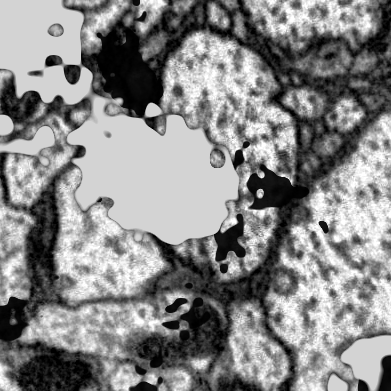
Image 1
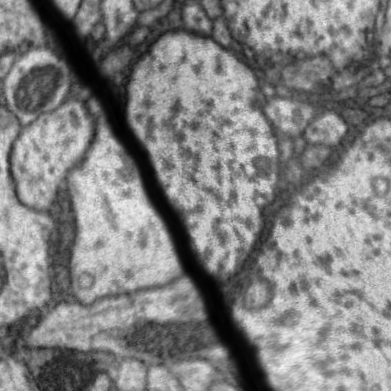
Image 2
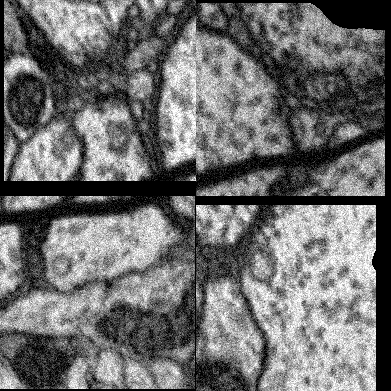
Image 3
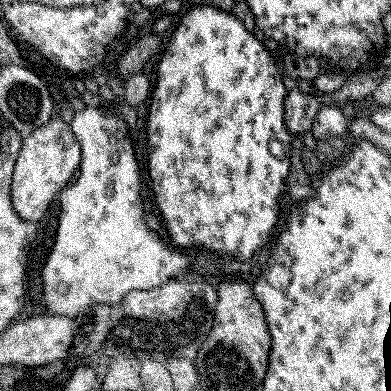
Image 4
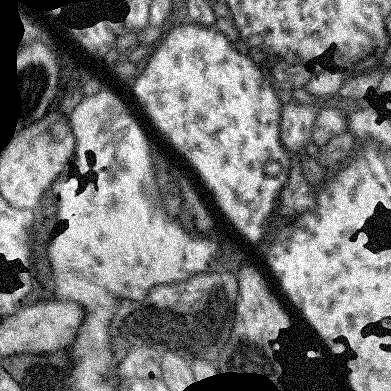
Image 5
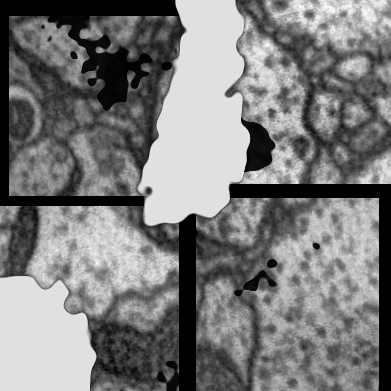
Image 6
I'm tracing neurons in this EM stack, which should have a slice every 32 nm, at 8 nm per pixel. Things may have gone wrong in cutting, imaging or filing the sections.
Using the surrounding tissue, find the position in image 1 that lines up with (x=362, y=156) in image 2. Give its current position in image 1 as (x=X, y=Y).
(x=378, y=143)

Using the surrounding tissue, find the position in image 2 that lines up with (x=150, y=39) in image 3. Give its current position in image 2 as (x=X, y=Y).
(x=115, y=53)

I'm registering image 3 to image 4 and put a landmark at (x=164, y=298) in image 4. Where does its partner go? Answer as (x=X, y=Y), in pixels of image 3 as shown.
(x=161, y=282)

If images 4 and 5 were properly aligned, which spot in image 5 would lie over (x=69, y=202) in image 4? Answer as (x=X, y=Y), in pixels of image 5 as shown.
(x=65, y=191)

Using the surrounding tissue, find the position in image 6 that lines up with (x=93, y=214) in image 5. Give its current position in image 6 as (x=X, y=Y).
(x=68, y=224)

